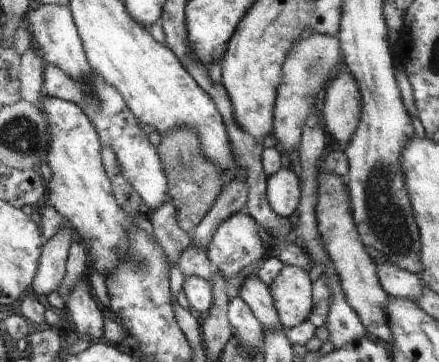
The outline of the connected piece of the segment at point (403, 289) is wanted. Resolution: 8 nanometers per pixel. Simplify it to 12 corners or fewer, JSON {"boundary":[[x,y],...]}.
{"boundary":[[385,261],[374,264],[386,295],[411,303],[421,297],[417,274]]}

